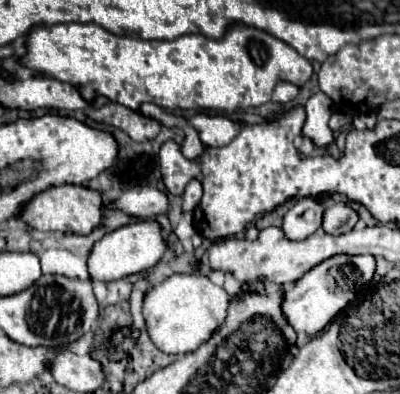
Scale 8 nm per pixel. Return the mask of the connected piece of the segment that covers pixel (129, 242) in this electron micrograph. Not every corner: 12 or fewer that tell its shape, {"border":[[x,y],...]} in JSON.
{"border":[[157,220],[109,232],[89,254],[93,280],[153,268],[167,250]]}

